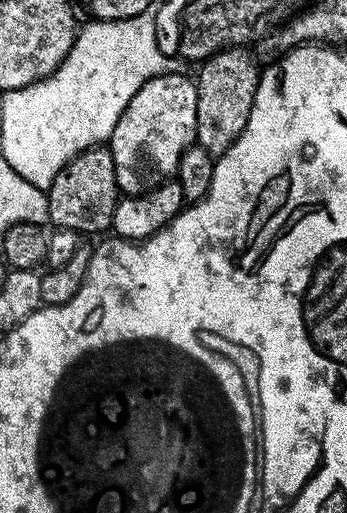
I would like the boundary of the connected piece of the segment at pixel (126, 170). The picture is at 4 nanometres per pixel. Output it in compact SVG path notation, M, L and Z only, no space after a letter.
M175 70L150 78L150 82L130 98L112 137L106 141L106 147L112 151L116 184L121 193L138 196L175 177L182 154L196 138L197 106L195 83Z

